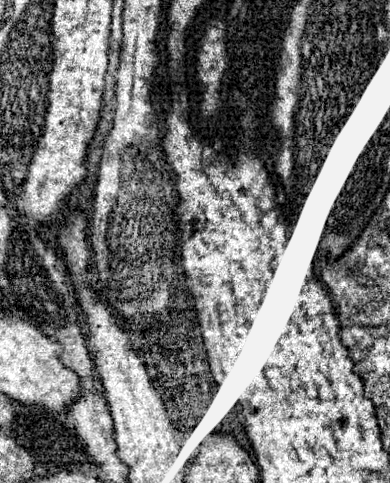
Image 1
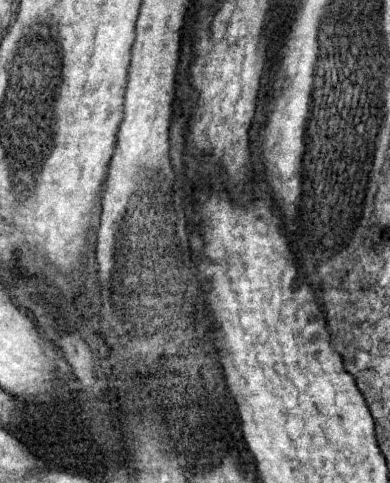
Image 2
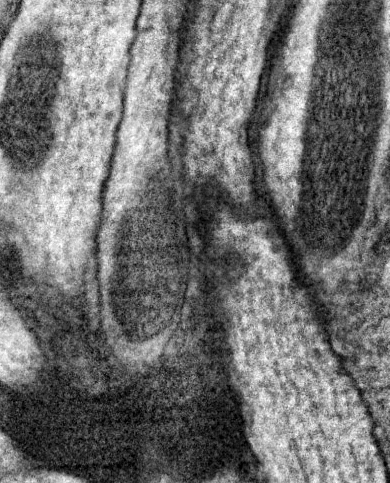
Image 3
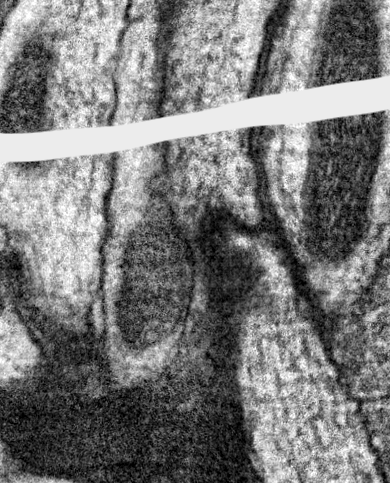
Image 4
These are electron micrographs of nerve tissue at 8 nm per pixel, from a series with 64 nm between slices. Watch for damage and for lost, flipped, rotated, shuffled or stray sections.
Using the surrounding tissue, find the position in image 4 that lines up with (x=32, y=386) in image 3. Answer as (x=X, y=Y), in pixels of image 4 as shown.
(x=34, y=395)

